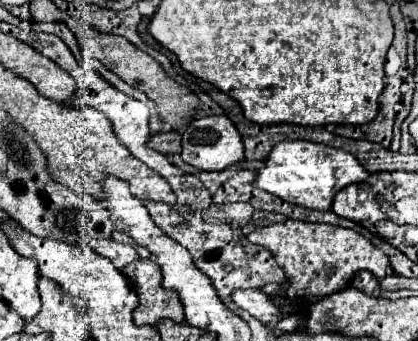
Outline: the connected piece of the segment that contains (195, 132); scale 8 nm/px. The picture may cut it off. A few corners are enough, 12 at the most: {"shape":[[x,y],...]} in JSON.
{"shape":[[226,115],[194,119],[182,159],[200,171],[244,161]]}

